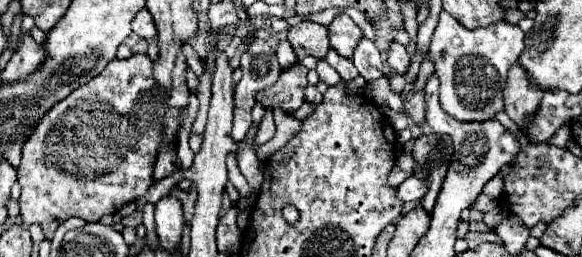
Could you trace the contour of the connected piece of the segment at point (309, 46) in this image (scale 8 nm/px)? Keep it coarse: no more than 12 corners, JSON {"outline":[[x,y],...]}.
{"outline":[[311,20],[295,24],[287,40],[299,60],[325,58],[327,28]]}

